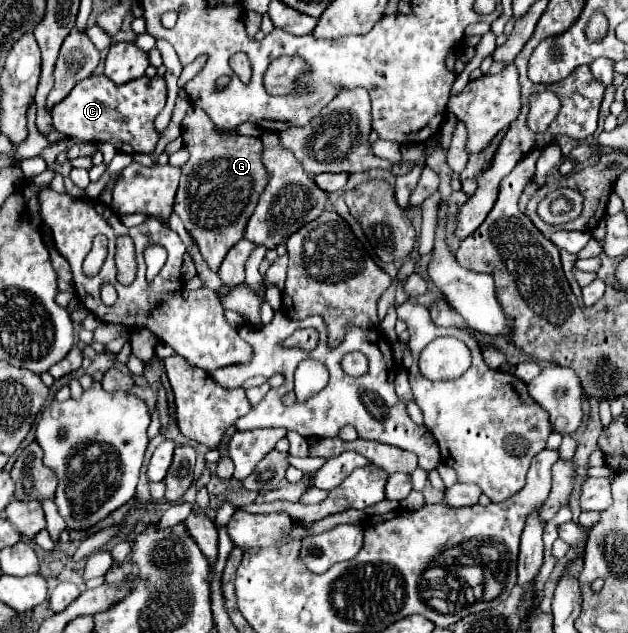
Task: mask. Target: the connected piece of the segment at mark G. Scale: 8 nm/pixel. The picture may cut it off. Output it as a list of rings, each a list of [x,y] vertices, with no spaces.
[[[196,106],[188,108],[182,120],[182,138],[184,146],[190,150],[190,158],[182,166],[174,212],[182,218],[186,230],[196,240],[210,270],[218,272],[228,250],[244,238],[244,226],[270,182],[270,174],[262,162],[264,144],[260,138],[252,136],[214,134],[212,121],[204,110]]]

